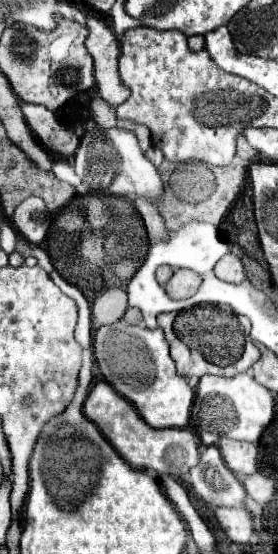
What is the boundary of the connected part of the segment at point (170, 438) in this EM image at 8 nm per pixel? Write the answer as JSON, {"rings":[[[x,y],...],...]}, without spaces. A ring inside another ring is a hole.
{"rings":[[[97,381],[87,395],[83,411],[89,421],[105,435],[113,449],[135,469],[153,469],[157,473],[167,473],[173,477],[183,477],[187,471],[197,465],[199,453],[195,435],[189,429],[153,429],[149,427],[133,409],[133,405],[121,397],[107,381]]]}

